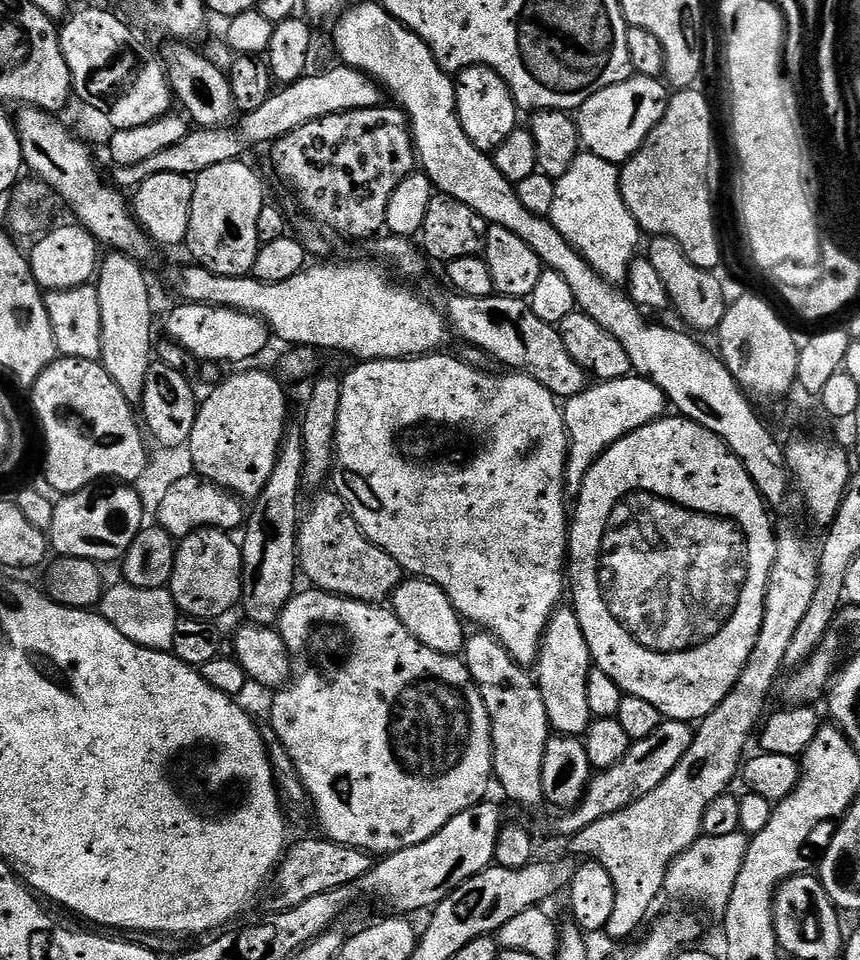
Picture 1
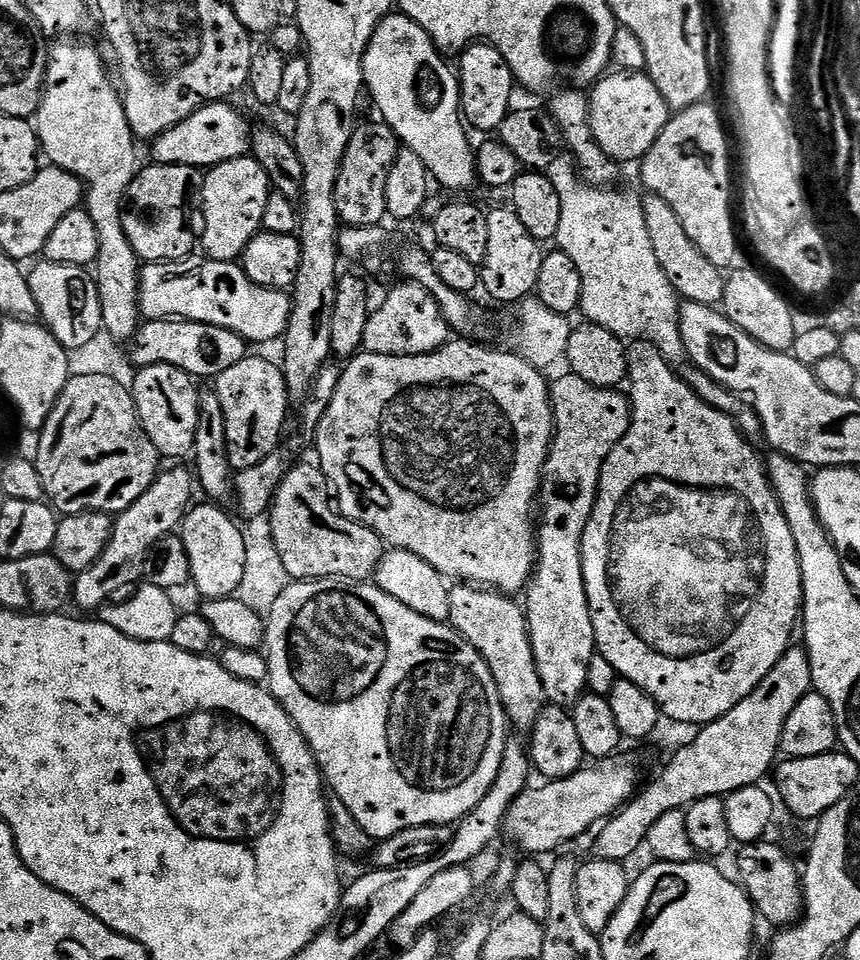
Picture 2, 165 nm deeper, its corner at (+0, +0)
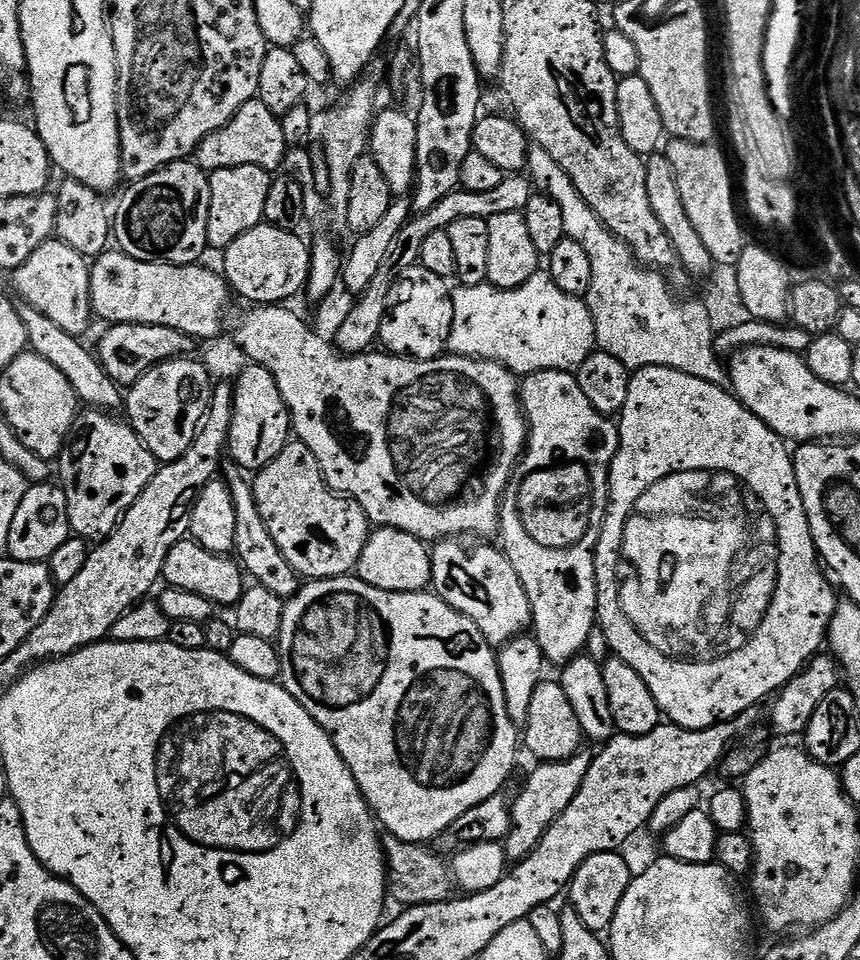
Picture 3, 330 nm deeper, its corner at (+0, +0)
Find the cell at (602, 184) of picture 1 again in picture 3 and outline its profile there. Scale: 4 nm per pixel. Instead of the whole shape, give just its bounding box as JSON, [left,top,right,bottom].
[527,147,729,389]

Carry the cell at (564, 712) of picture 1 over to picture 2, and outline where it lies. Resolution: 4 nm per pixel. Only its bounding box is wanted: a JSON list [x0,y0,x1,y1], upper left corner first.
[526,374,632,709]

